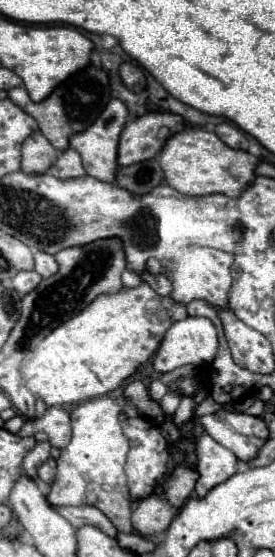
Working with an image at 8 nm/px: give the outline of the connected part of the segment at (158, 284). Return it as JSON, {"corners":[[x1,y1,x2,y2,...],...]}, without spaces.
{"corners":[[143,274,145,282,149,282,153,286,153,290,159,294,159,296,167,296,171,292,171,284,165,276,151,276,151,274]]}

